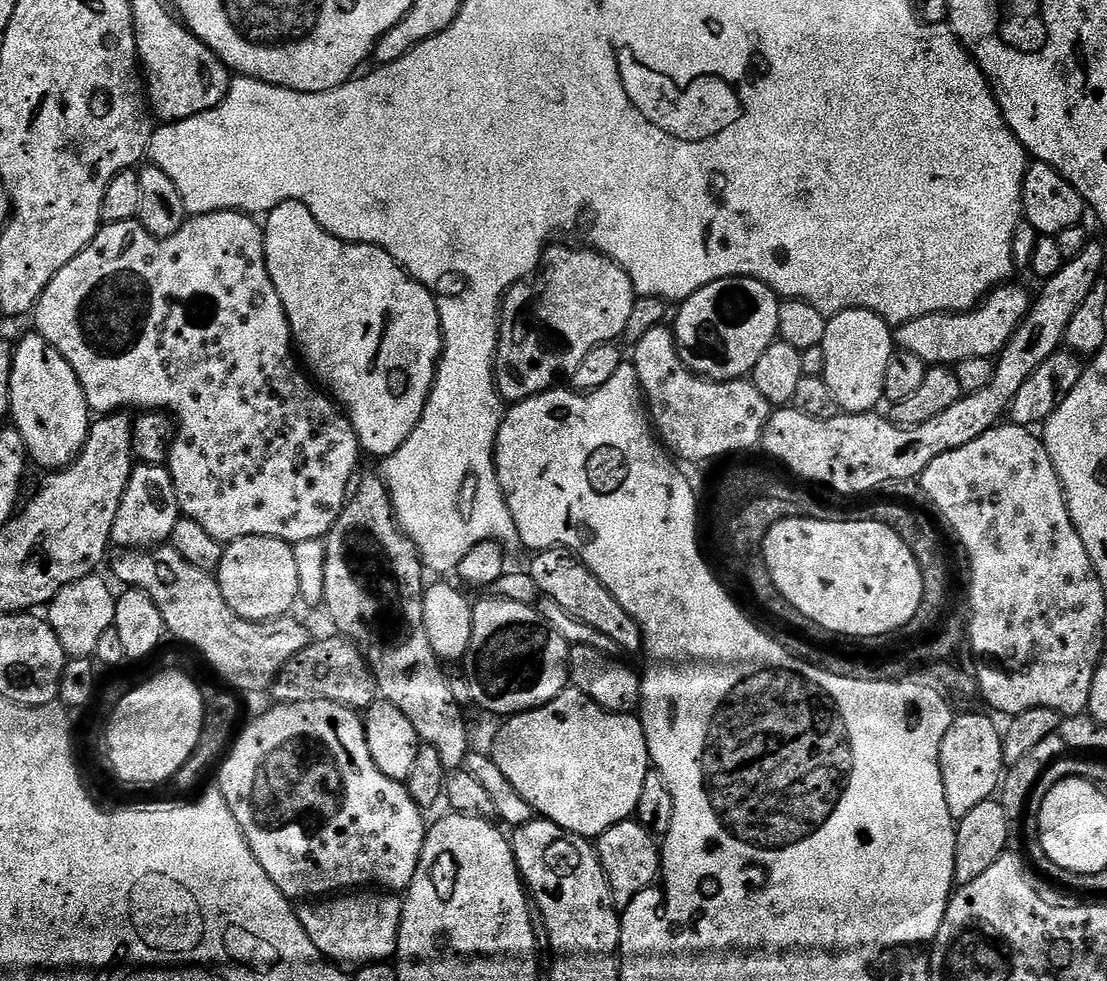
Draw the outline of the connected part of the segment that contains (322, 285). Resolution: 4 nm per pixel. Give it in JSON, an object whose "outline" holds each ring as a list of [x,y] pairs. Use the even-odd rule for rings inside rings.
{"outline":[[[297,200],[282,202],[273,212],[267,213],[263,217],[262,227],[266,266],[270,270],[274,290],[278,290],[278,298],[282,298],[286,318],[292,327],[292,338],[303,363],[307,365],[310,372],[310,367],[312,367],[311,375],[323,385],[327,395],[331,396],[341,409],[348,413],[348,420],[354,426],[357,438],[360,439],[361,449],[367,455],[369,452],[370,455],[377,456],[377,458],[394,454],[405,444],[410,434],[413,433],[414,427],[421,420],[429,392],[436,380],[436,368],[440,362],[440,354],[444,351],[444,335],[440,333],[440,315],[432,291],[423,288],[413,276],[408,275],[397,260],[390,258],[390,254],[386,254],[386,250],[373,244],[351,244],[348,240],[339,240],[334,234],[327,232],[318,222],[318,218],[314,218],[314,214],[310,214],[310,210]]]}

